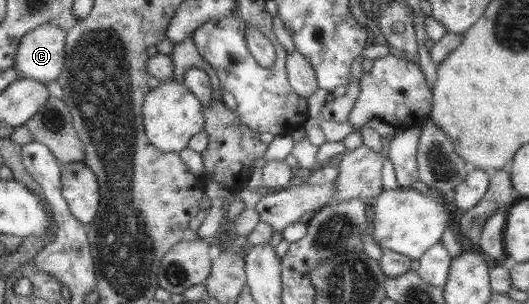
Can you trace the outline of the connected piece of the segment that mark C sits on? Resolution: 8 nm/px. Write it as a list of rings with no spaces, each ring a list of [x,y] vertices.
[[[42,24],[26,32],[18,43],[16,70],[44,84],[56,81],[65,64],[66,37],[67,31],[56,24]]]

